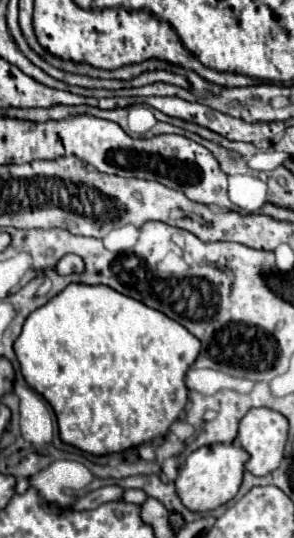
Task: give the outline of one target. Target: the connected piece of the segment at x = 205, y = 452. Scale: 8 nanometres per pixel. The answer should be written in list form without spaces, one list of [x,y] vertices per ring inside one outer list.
[[[215,443],[215,445],[195,449],[187,457],[187,461],[175,481],[177,493],[183,501],[183,505],[191,511],[213,511],[213,509],[225,505],[227,501],[231,501],[241,487],[247,459],[249,459],[249,453],[243,447],[233,445],[233,443]]]

